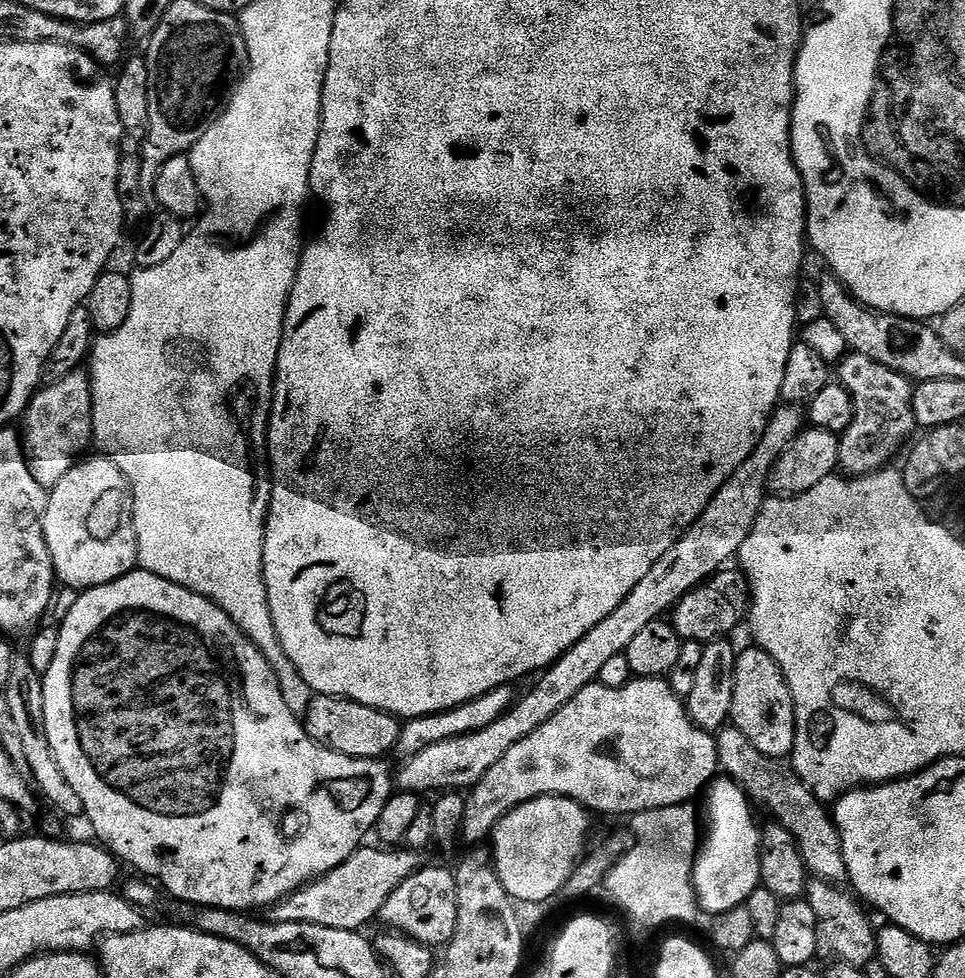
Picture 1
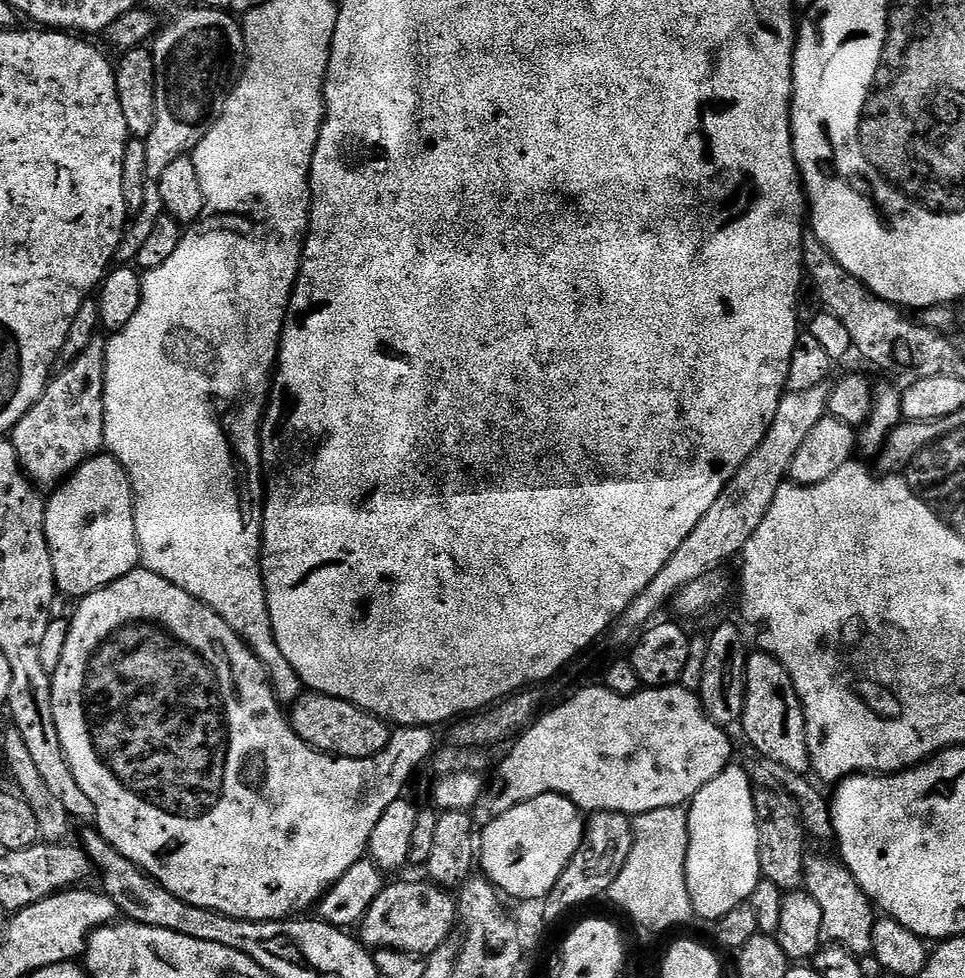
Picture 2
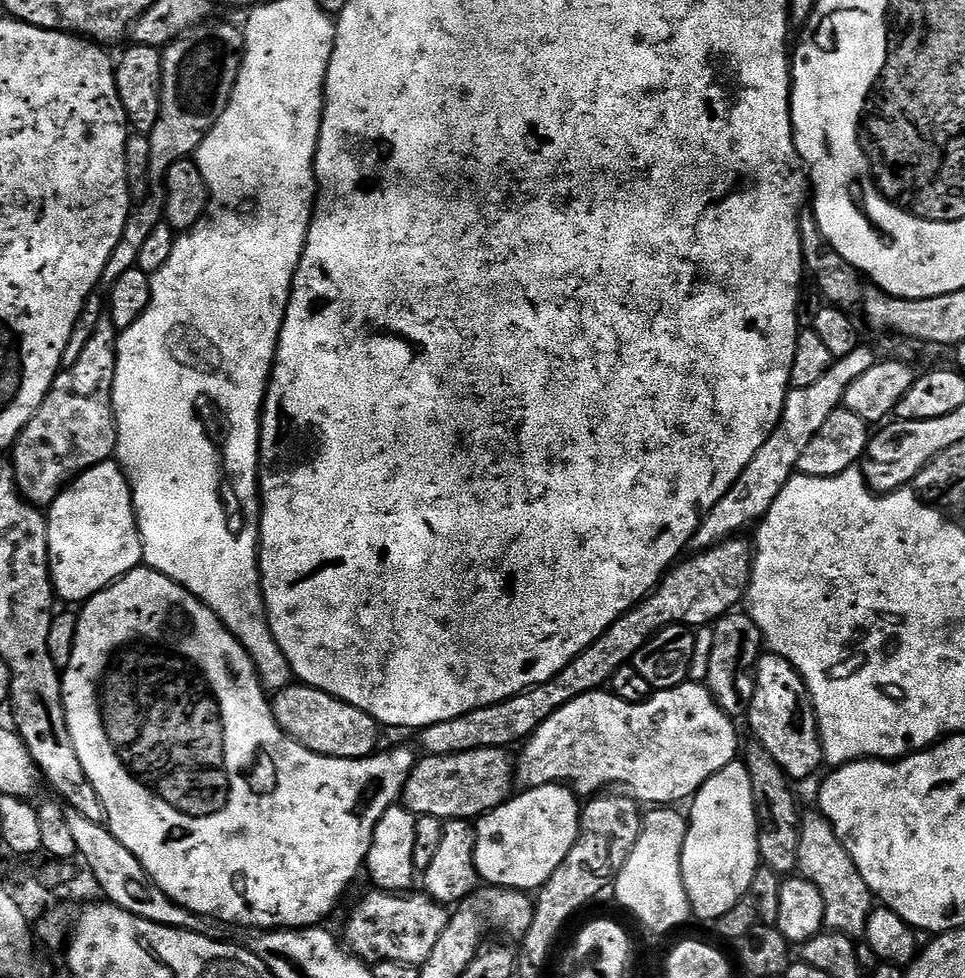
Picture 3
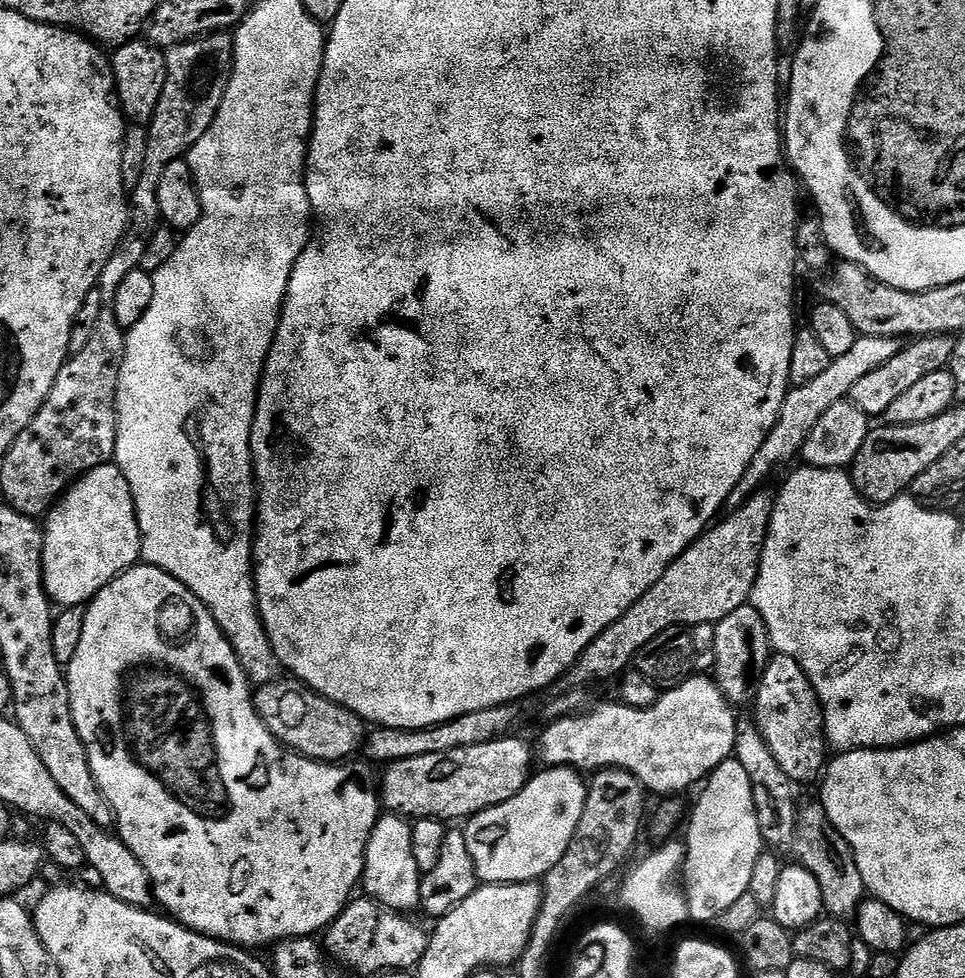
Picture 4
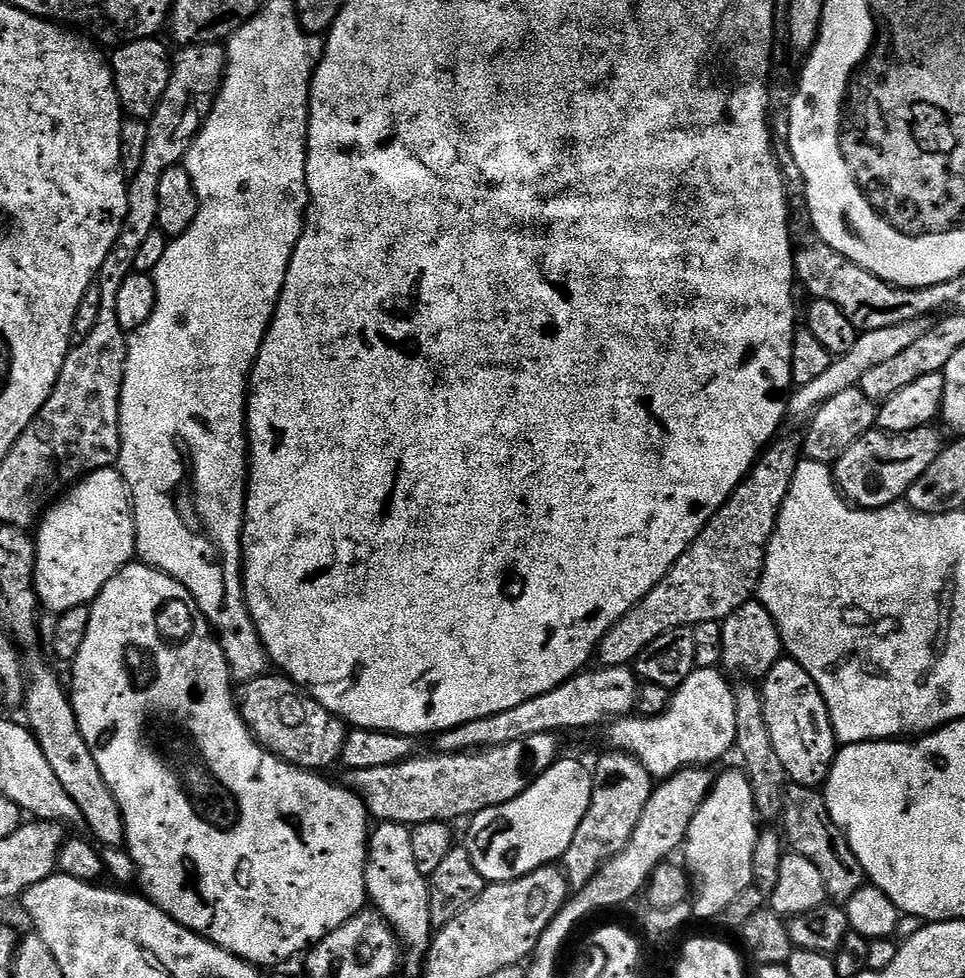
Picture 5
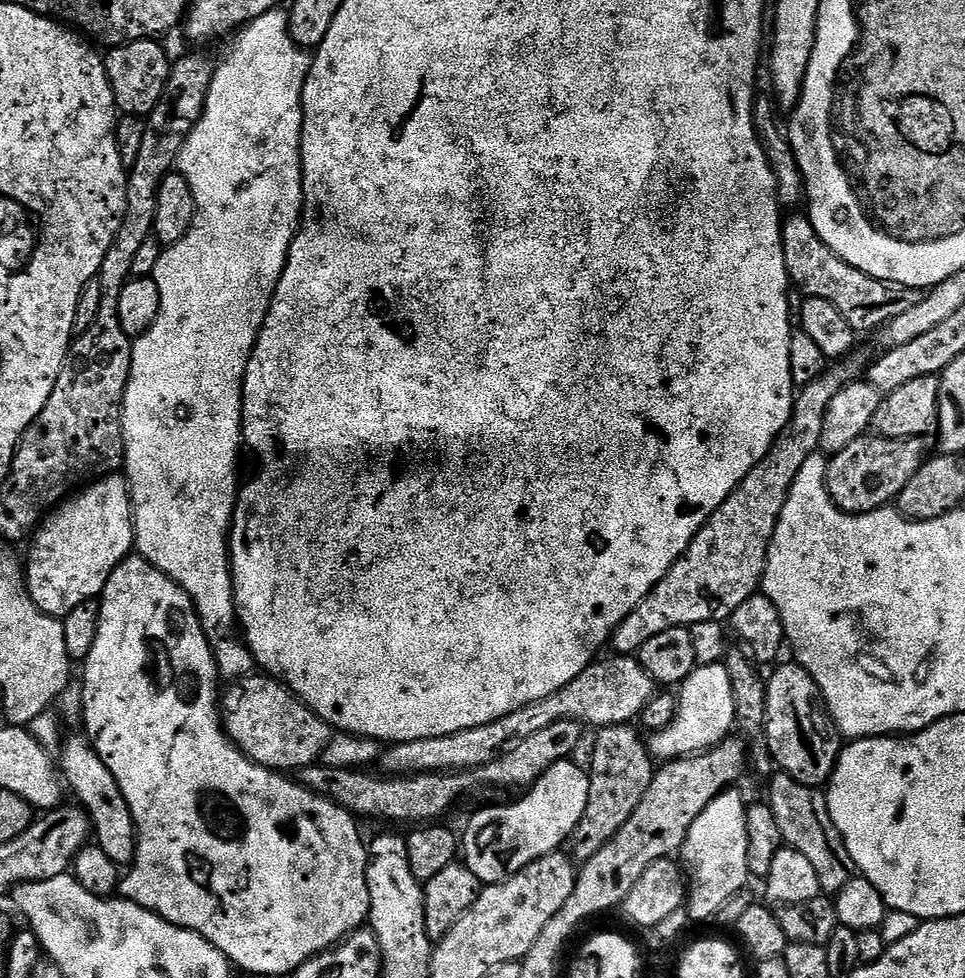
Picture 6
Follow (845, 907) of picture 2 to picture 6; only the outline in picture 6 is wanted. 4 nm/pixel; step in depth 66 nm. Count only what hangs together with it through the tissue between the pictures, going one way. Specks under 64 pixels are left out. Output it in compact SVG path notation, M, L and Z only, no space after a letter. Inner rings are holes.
M777 771L768 784L766 802L774 810L774 818L778 818L778 830L782 830L784 844L798 850L814 865L818 873L821 893L835 894L850 882L856 872L856 863L850 858L850 850L846 850L846 842L834 826L830 818L827 795L820 788L811 788L782 771Z

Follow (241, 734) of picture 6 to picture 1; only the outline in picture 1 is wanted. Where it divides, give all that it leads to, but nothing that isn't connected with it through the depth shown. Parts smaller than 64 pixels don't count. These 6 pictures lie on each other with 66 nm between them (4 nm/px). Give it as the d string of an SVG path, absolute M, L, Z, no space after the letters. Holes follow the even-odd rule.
M313 695L308 709L304 711L302 723L314 742L318 742L326 750L334 754L349 756L355 760L378 760L396 752L396 744L400 741L401 721L389 712L379 712L377 708L362 706L353 700L339 700L337 696Z

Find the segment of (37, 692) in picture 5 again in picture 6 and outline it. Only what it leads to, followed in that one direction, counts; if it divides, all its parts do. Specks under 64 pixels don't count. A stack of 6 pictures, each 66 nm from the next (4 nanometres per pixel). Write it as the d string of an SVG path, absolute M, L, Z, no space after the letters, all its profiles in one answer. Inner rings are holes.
M83 735L72 736L64 745L61 743L60 764L58 772L63 783L73 792L75 803L84 809L88 816L91 835L94 837L95 847L110 858L117 866L131 865L136 859L136 823L130 814L130 806L110 770L98 758L95 748Z

